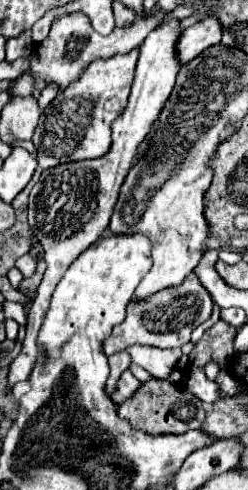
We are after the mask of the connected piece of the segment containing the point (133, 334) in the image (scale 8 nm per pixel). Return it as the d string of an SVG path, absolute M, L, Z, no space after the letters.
M190 273L184 283L176 285L176 287L168 287L162 289L138 303L130 303L128 305L128 313L126 319L116 325L110 333L110 337L102 343L104 345L104 353L112 355L118 353L134 343L142 343L142 345L154 345L154 347L162 347L162 349L174 349L174 347L182 347L184 343L190 341L190 333L210 317L212 313L212 299L208 295L208 291L198 283L198 277L194 273Z

